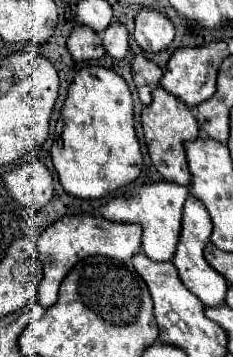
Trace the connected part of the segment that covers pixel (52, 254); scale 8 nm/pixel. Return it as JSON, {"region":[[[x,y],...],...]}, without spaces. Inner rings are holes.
{"region":[[[64,215],[54,221],[38,238],[38,257],[44,267],[44,277],[38,287],[38,299],[44,309],[52,307],[58,297],[58,287],[66,273],[84,257],[104,255],[118,261],[130,261],[140,251],[140,225],[112,223],[96,215]]]}

